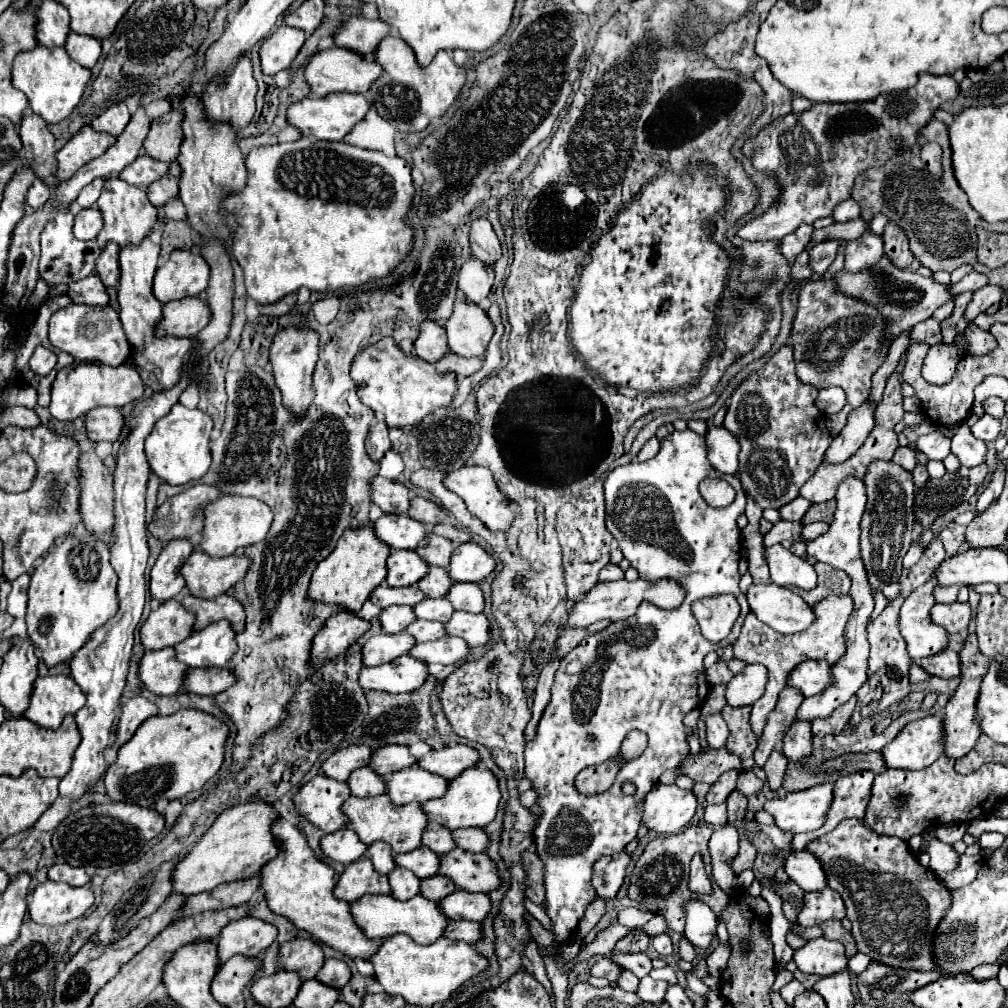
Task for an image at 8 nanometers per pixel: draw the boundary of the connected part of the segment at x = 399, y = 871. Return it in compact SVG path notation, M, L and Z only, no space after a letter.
M394 868L388 874L388 880L390 880L390 888L392 888L390 894L398 900L408 900L420 892L420 878L416 878L412 872L408 872L404 868Z

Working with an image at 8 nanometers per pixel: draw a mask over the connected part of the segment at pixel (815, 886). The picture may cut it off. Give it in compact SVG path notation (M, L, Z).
M790 852L784 856L782 866L790 880L794 880L804 892L818 892L826 888L826 876L816 860L816 856L810 856L810 852Z

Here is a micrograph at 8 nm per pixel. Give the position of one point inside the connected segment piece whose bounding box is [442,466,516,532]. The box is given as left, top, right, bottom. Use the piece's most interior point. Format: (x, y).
(474, 484)

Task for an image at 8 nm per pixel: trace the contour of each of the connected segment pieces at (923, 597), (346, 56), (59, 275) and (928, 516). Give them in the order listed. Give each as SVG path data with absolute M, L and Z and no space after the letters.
M928 580L920 588L916 588L902 604L900 608L900 634L906 640L908 654L914 662L918 662L924 656L932 656L940 652L940 648L948 646L948 634L944 628L932 624L928 612L934 606L932 588L936 586L936 580Z
M326 48L326 50L318 50L306 64L304 68L304 80L310 86L312 96L328 96L332 92L366 92L372 84L372 80L376 80L376 76L380 76L380 64L366 60L364 56L346 50L346 48Z
M60 208L60 212L46 224L42 232L42 258L40 258L40 278L48 286L58 286L58 284L70 284L78 282L90 274L94 274L94 262L100 256L100 248L96 240L76 240L72 233L74 216L68 208Z
M980 464L976 468L962 466L954 474L946 472L938 480L930 478L922 488L918 488L914 498L916 522L930 528L938 516L946 514L962 502L968 502L978 492L978 486L982 486L986 472L988 466Z

